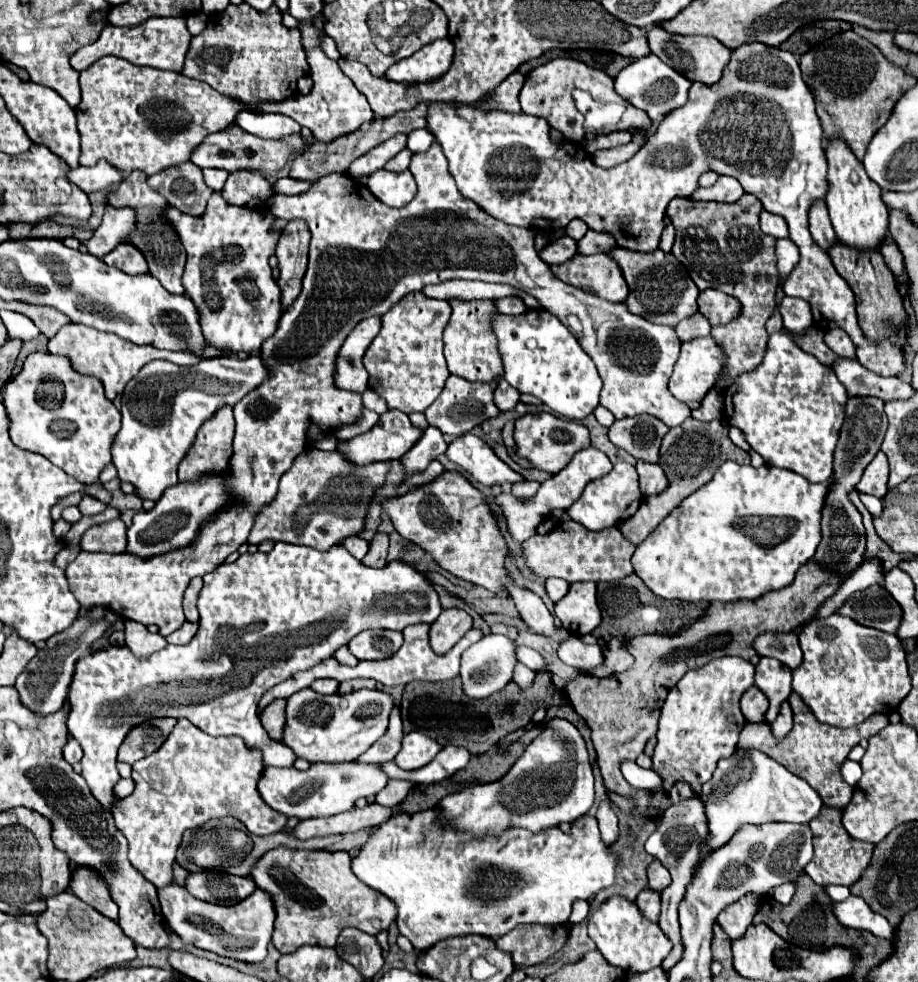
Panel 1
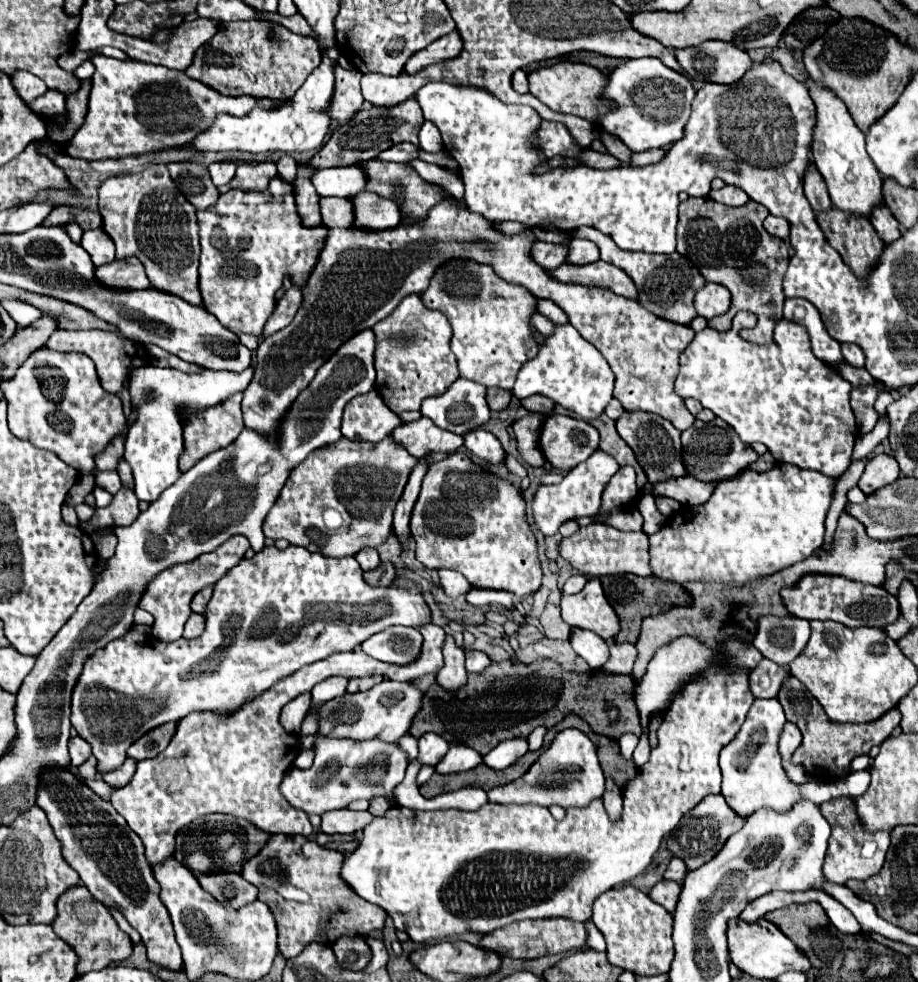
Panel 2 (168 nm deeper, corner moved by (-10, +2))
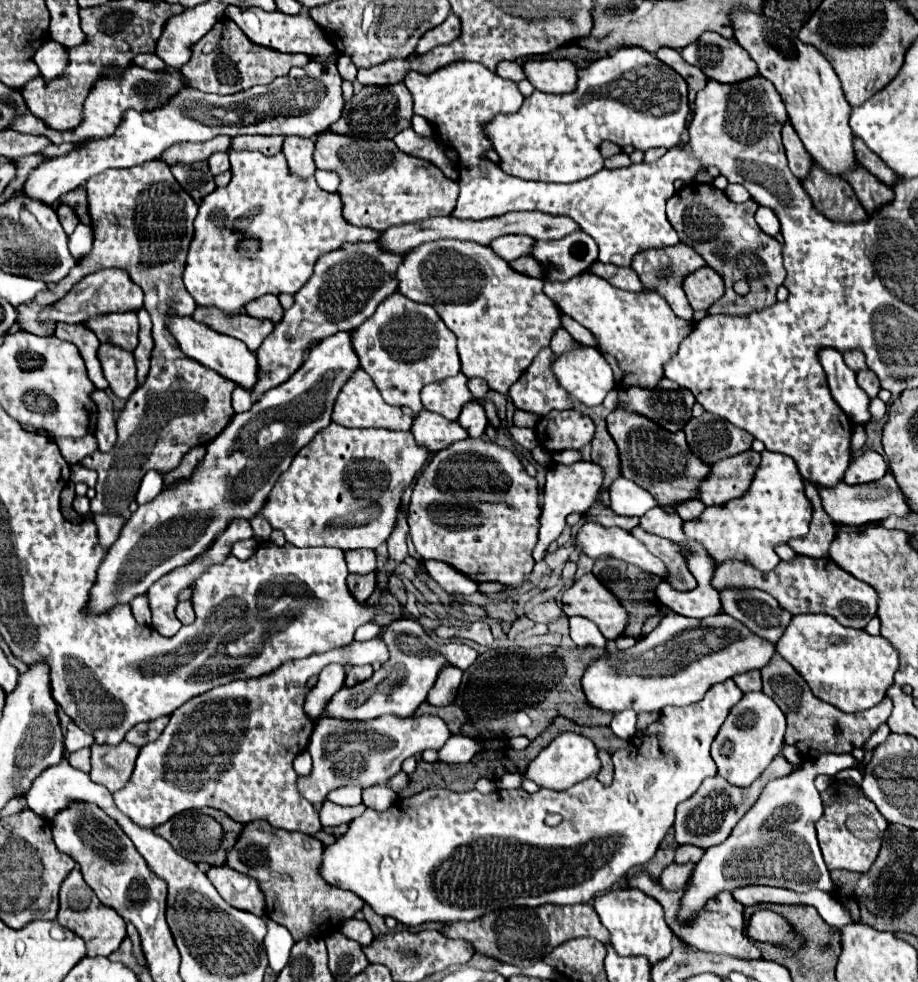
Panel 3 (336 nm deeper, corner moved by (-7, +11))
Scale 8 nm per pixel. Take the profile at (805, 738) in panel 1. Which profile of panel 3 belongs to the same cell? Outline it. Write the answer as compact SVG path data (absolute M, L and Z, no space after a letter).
M779 654L773 656L771 664L761 670L763 680L763 692L775 700L775 704L785 712L787 716L787 732L785 742L795 746L803 760L815 760L823 750L855 750L863 748L865 740L875 732L875 728L883 722L887 722L891 714L891 700L881 700L875 708L857 712L857 714L843 714L835 706L821 702L815 698L807 686L807 682L799 676L799 672L783 660Z

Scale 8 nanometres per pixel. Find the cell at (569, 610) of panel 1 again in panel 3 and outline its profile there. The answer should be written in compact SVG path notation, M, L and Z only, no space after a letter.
M591 572L577 578L563 594L563 612L583 616L597 624L607 640L617 640L627 626L627 610Z

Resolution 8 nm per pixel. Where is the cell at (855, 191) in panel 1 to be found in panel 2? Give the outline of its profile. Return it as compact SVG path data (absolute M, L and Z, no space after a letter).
M780 47L770 57L766 57L766 61L780 61L782 67L790 75L808 83L808 87L810 87L810 95L812 95L812 99L816 103L816 111L818 111L818 123L814 129L814 143L812 143L812 157L814 157L816 169L820 171L820 175L824 177L824 181L828 185L832 205L846 213L854 213L856 217L870 217L870 209L874 209L874 205L884 205L882 175L878 173L878 169L874 169L874 163L870 161L870 157L866 153L864 133L856 127L846 105L842 101L838 101L838 97L832 91L828 91L820 83L812 81L808 75L798 73L796 55L790 49Z

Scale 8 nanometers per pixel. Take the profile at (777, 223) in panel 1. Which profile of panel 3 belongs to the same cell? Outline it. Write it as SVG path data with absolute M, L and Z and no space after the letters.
M761 206L761 208L755 212L755 220L757 220L759 228L761 228L765 234L777 236L777 232L779 232L779 220L777 220L777 216L775 216L775 212L773 212L771 208L763 208L763 206Z

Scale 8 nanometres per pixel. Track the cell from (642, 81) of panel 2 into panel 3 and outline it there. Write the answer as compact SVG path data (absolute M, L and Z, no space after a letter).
M619 48L617 52L579 70L575 92L555 96L535 90L523 100L519 112L511 116L495 116L495 120L489 120L483 126L483 134L491 140L493 150L499 154L499 168L503 172L523 180L569 184L589 178L603 168L603 156L599 152L603 140L615 142L621 148L633 146L643 152L657 146L677 146L681 142L681 134L685 132L687 114L687 84L673 68L663 64L655 54L649 54L641 48Z

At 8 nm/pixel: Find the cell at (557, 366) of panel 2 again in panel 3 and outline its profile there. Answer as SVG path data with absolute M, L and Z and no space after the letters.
M577 344L577 350L555 358L553 370L571 398L585 406L599 406L607 392L615 388L613 370L607 360L603 360L599 350L583 344Z

